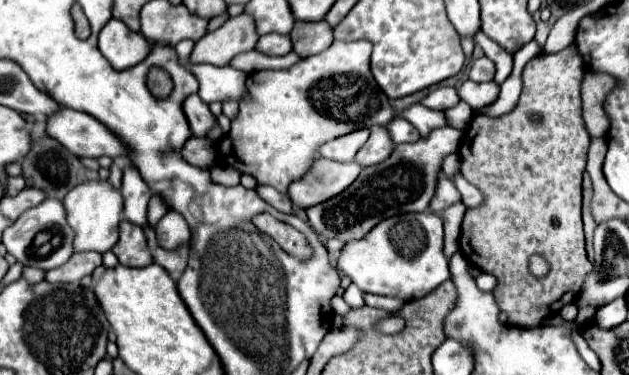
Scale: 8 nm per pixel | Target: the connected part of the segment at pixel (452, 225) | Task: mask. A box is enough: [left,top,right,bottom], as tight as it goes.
[441,202,465,260]

